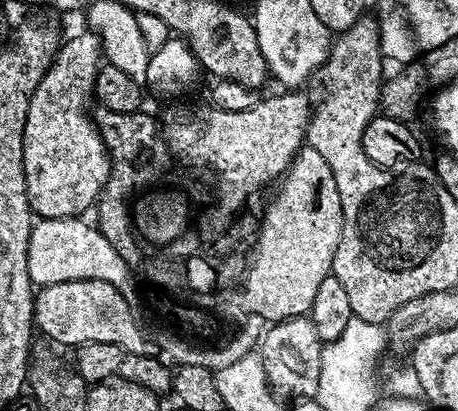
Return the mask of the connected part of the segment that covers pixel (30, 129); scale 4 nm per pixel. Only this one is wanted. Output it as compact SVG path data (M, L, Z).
M82 30L79 36L74 36L70 41L63 43L58 49L58 55L54 57L54 62L50 69L44 74L44 78L40 78L40 86L32 94L32 102L28 102L28 118L24 122L24 182L28 182L28 202L30 203L30 211L35 217L44 219L68 219L70 217L81 217L82 212L86 212L95 207L100 190L104 186L104 182L110 177L110 155L106 152L106 147L102 141L101 134L94 127L93 119L85 112L86 103L91 103L94 94L94 83L98 69L103 63L102 44L98 41L98 37L89 30Z

